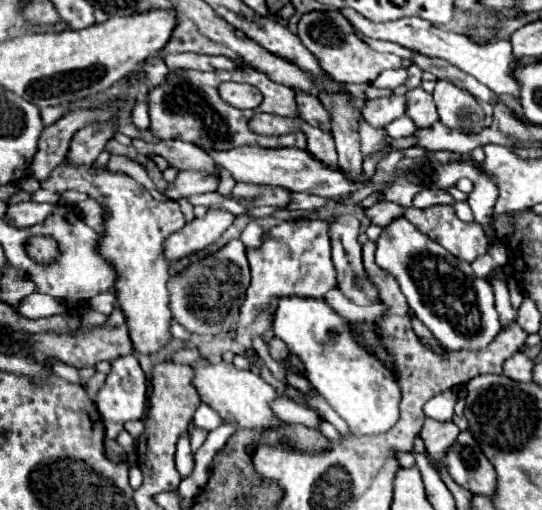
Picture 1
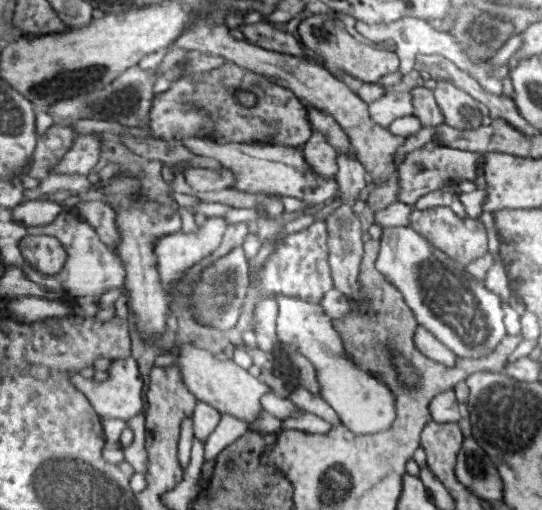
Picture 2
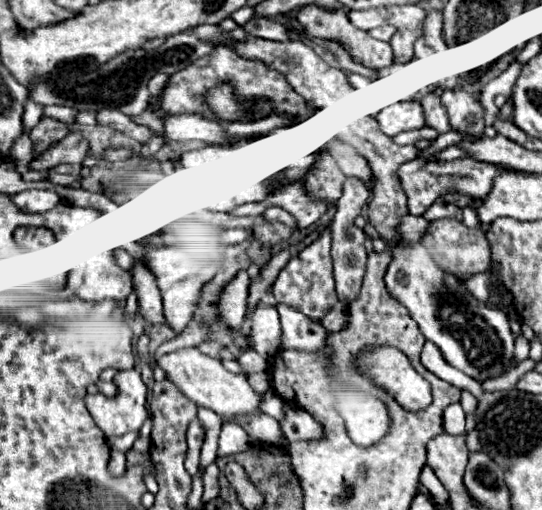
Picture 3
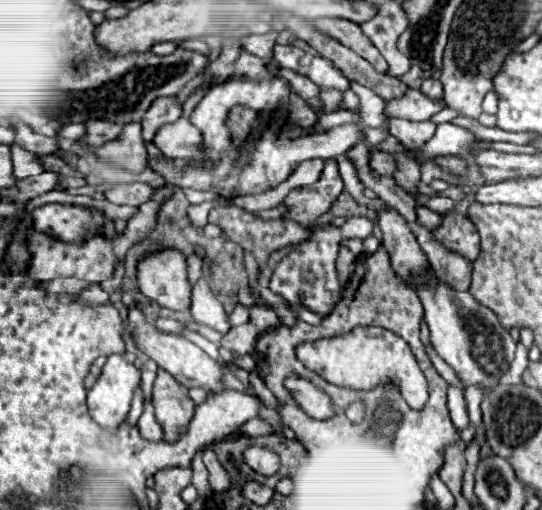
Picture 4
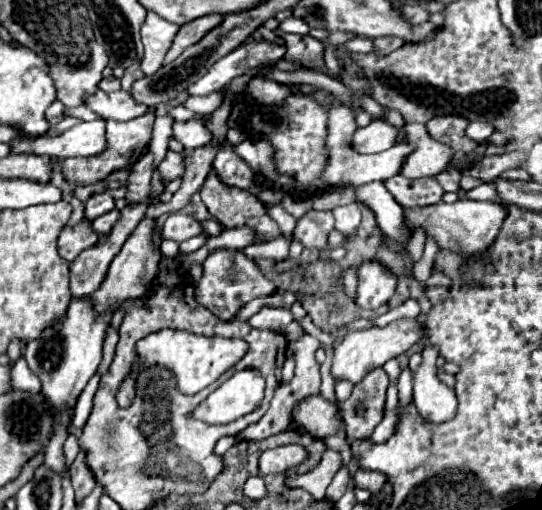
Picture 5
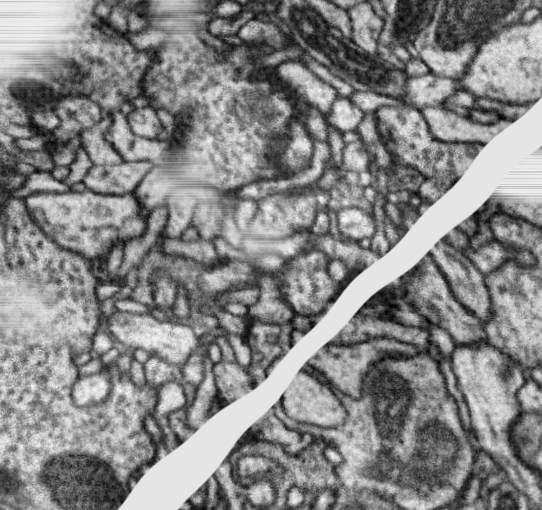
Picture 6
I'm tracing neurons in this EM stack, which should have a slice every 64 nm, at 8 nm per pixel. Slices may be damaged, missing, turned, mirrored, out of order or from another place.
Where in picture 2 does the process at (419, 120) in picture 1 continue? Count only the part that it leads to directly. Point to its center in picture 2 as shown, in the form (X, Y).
(426, 109)

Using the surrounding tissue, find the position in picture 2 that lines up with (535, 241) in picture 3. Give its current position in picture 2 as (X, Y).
(530, 228)

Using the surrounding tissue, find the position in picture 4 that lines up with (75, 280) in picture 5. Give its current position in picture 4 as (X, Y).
(466, 280)

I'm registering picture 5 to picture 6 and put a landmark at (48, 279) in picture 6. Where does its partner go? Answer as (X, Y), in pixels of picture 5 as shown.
(488, 284)

